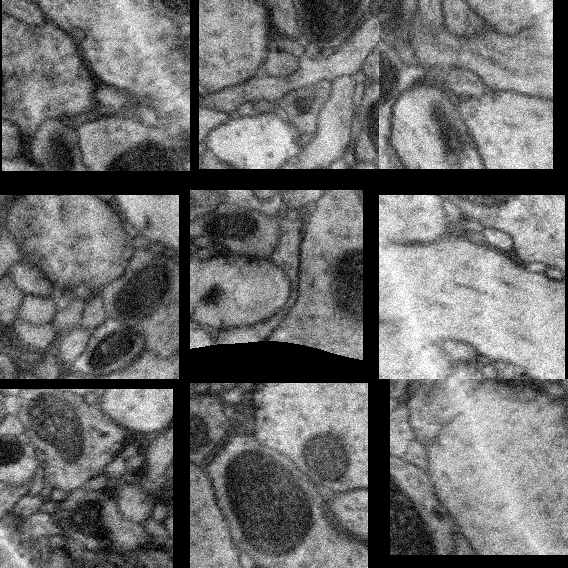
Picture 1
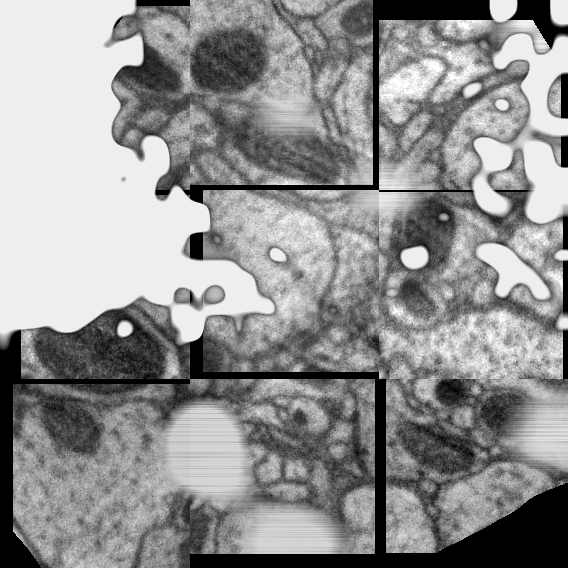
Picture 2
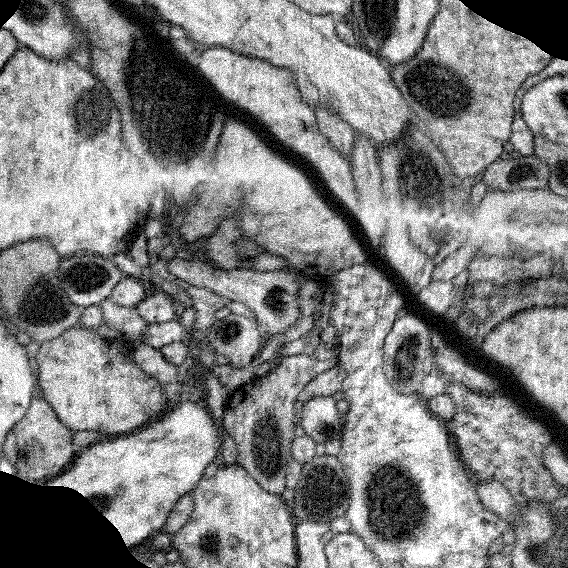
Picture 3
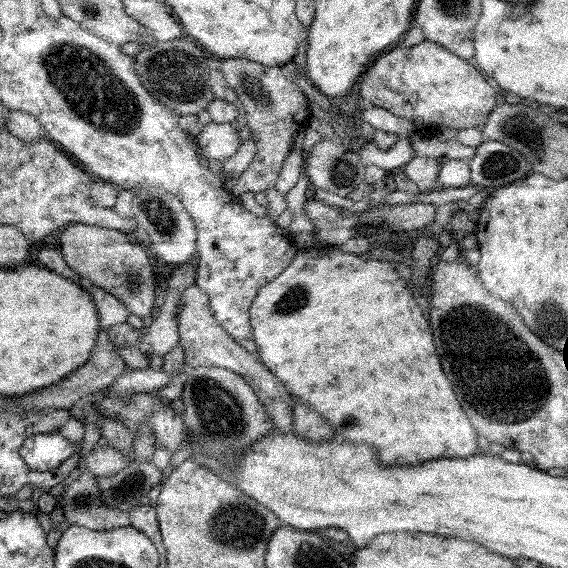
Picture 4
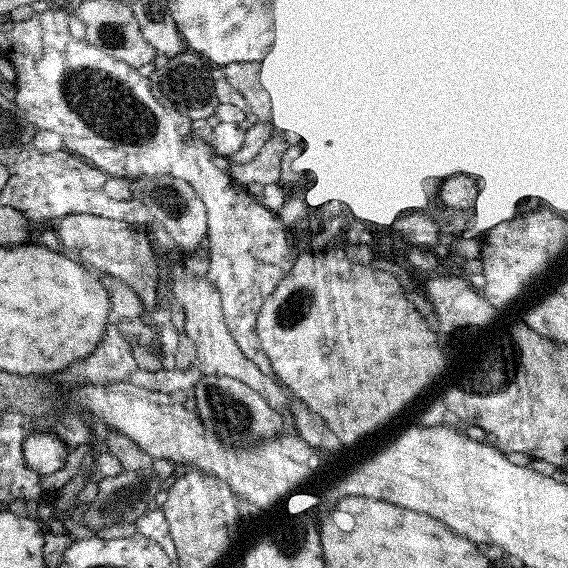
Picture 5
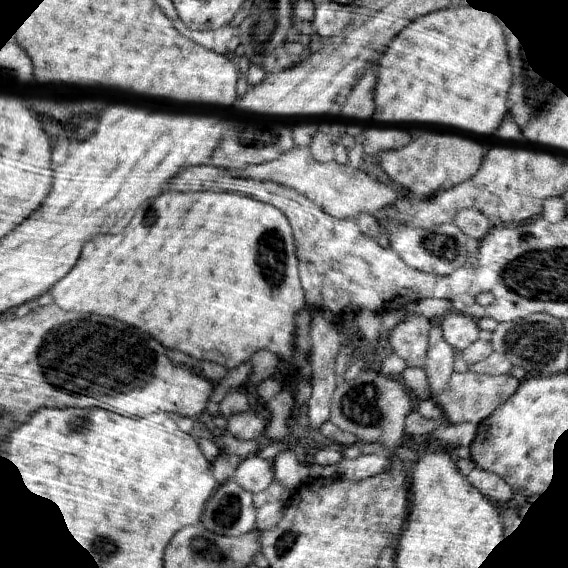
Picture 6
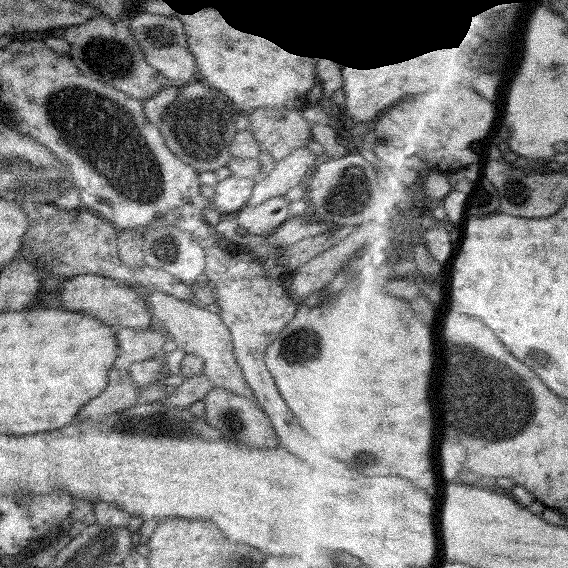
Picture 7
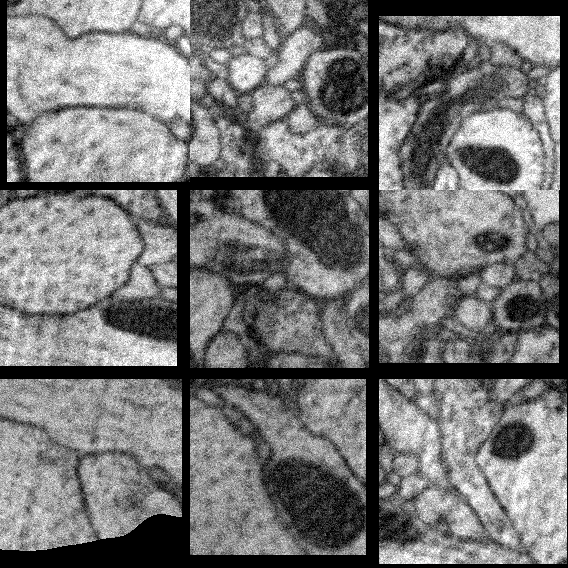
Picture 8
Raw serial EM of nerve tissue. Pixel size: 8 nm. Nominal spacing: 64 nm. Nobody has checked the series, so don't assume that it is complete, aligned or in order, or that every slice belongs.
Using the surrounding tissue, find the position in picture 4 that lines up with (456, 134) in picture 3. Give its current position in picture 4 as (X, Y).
(208, 493)

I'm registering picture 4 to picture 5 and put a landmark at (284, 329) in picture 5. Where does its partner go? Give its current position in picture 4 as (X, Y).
(281, 319)

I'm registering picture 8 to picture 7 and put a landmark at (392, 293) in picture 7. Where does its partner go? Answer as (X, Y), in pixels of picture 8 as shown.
(205, 400)

